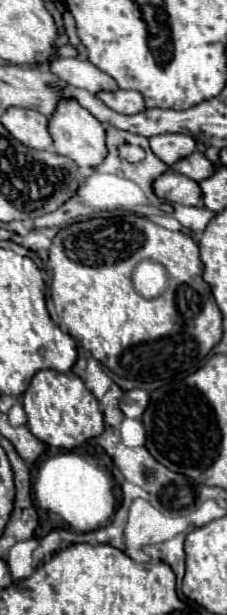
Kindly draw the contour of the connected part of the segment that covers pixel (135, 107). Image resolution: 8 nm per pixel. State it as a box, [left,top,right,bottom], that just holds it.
[97,91,145,115]

